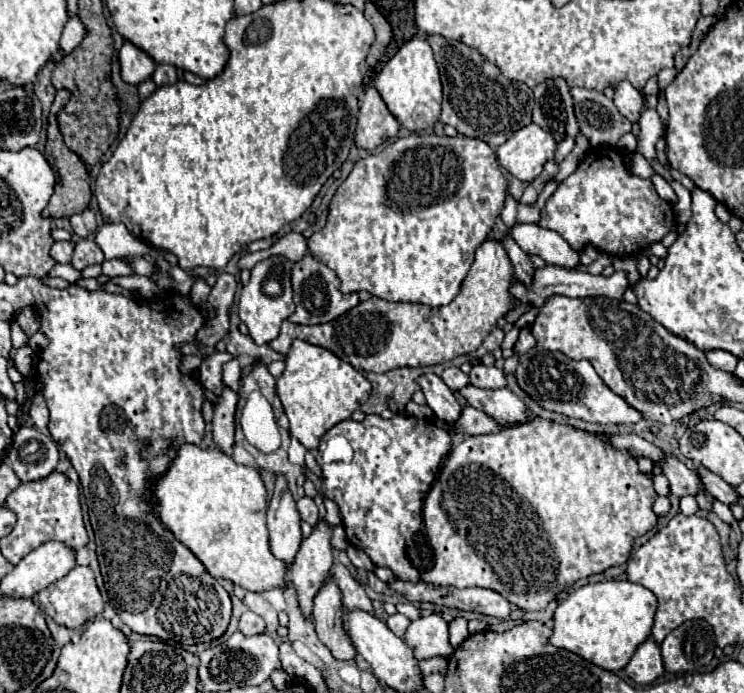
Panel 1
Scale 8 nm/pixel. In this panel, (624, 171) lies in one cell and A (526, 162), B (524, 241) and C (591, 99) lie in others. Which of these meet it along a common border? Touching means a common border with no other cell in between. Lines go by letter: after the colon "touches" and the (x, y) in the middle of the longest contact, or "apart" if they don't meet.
A: apart
B: touches (560, 235)
C: touches (604, 145)

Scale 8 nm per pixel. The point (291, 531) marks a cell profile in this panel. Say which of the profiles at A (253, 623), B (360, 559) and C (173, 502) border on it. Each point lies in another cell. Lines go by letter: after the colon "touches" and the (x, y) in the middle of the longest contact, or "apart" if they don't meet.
A: apart
B: apart
C: touches (268, 538)

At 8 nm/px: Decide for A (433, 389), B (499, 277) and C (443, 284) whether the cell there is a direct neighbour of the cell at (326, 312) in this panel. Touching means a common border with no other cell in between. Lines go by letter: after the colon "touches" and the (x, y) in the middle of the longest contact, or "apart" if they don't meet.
A: apart
B: touches (324, 322)
C: touches (333, 272)

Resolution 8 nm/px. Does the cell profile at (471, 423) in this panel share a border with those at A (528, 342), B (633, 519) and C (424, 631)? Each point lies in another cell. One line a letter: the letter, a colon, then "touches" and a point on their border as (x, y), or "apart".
A: apart
B: touches (494, 432)
C: apart

